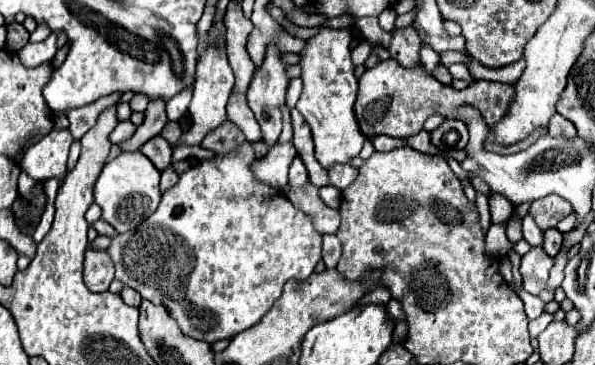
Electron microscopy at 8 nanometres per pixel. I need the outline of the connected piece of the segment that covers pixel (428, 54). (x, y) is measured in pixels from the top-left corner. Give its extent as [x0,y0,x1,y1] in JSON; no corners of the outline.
[421,45,441,73]

